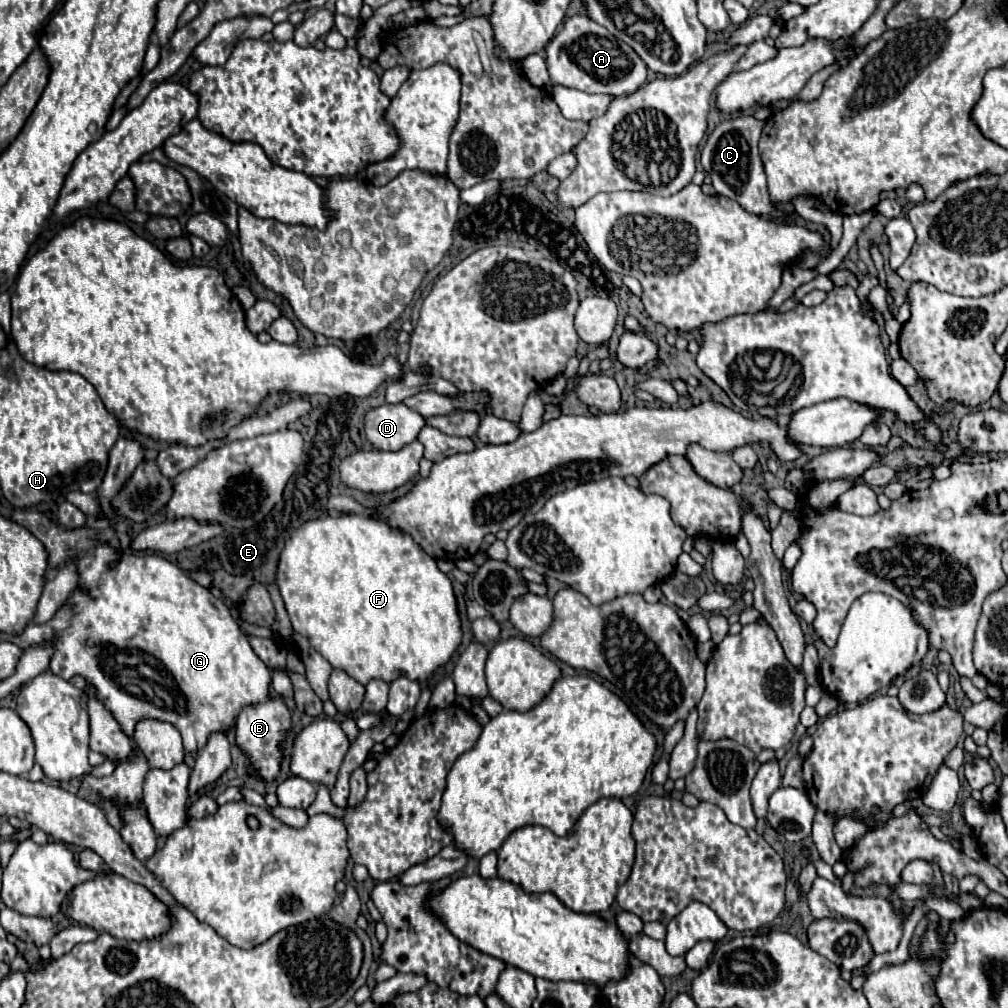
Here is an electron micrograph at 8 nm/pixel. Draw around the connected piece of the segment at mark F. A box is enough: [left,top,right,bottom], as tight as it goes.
[275,516,463,684]

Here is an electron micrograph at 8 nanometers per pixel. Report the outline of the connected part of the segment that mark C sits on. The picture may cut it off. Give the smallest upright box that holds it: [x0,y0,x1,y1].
[701,116,789,218]

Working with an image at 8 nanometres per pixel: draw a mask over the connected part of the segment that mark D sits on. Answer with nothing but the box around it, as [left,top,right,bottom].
[365,404,425,450]

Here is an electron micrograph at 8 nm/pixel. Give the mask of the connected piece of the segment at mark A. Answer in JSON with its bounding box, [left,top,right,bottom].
[547,14,647,96]

